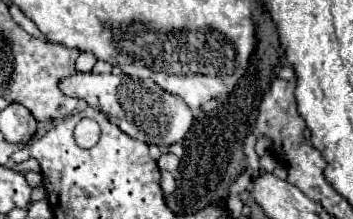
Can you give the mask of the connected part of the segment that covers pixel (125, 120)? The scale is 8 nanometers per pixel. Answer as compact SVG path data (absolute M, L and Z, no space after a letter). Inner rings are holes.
M74 73L60 79L60 91L68 97L84 99L90 107L100 109L112 119L126 135L144 141L148 145L166 147L184 139L192 127L192 111L182 99L162 91L152 79L132 79L128 75L96 75L96 73Z

